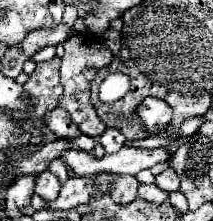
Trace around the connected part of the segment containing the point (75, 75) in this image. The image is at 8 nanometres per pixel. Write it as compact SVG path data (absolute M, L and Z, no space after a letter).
M74 33L70 39L66 39L66 43L64 43L64 57L62 57L62 69L60 69L60 83L64 85L64 97L60 101L60 107L64 107L70 113L72 121L80 127L80 131L84 135L90 135L90 137L102 135L106 125L100 121L100 117L96 115L94 105L90 103L90 83L82 77L82 71L86 67L102 69L104 65L108 65L112 61L112 53L102 45L102 39L94 39L94 37L96 35Z

